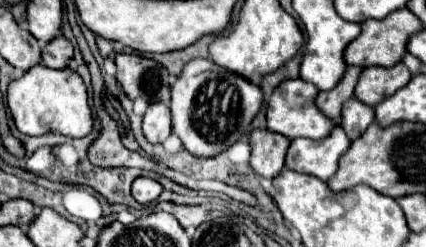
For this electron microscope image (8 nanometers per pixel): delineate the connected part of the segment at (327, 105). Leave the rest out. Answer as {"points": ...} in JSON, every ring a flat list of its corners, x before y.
{"points":[[348,66,348,68,346,68,346,74,344,74,342,80,338,82,338,86,334,86,334,88,328,90,328,92,320,92,320,94,318,94,318,98,316,98,318,110,322,110,322,114,326,114,328,118,332,118,332,120,338,122,338,120,340,120,342,104,352,98,354,86,356,86,356,82,358,82,360,72,362,72,360,66]]}

